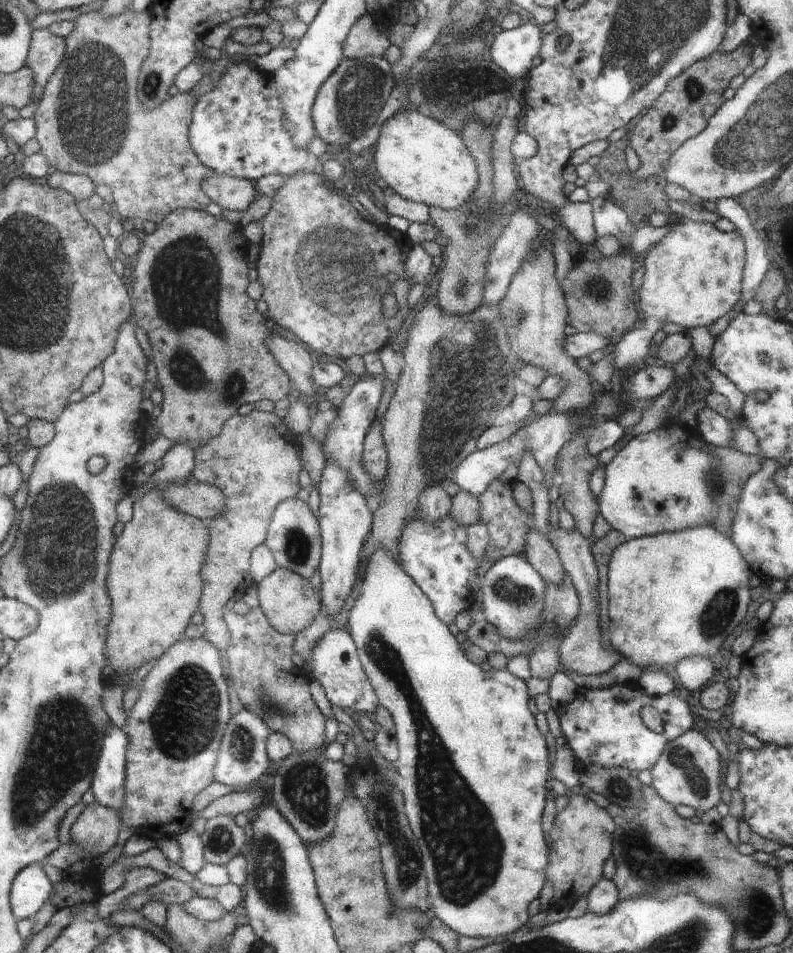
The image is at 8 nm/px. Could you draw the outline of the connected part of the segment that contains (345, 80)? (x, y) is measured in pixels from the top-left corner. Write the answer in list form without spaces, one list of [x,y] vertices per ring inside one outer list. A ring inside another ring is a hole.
[[[382,57],[343,59],[338,70],[320,87],[312,118],[320,146],[335,146],[344,154],[349,144],[376,123],[382,107],[395,87],[393,65]]]

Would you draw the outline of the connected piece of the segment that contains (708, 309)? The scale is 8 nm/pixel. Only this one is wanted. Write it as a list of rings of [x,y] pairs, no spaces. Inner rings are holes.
[[[682,218],[679,223],[676,225],[672,225],[671,231],[667,233],[667,235],[655,244],[650,250],[647,252],[647,256],[644,258],[644,268],[645,274],[643,278],[643,284],[641,289],[638,290],[639,298],[640,298],[640,306],[642,312],[644,312],[644,326],[639,329],[634,329],[632,332],[628,332],[627,335],[624,335],[622,340],[617,342],[613,342],[610,347],[610,351],[613,354],[613,365],[615,366],[615,373],[619,374],[619,372],[623,372],[625,369],[629,368],[632,364],[644,362],[643,358],[649,354],[650,344],[652,343],[652,337],[654,334],[661,329],[662,323],[676,323],[680,325],[683,330],[687,331],[689,329],[693,329],[694,327],[706,327],[713,328],[714,322],[718,320],[718,318],[722,318],[725,314],[731,311],[732,306],[738,302],[738,296],[741,296],[740,292],[740,282],[743,282],[743,268],[746,266],[745,264],[745,246],[743,243],[743,238],[740,236],[738,231],[733,231],[729,233],[721,232],[718,230],[716,225],[712,223],[699,223],[696,221],[691,221],[688,219]]]

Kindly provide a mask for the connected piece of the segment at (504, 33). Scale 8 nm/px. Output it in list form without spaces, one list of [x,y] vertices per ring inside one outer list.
[[[526,22],[512,30],[498,29],[491,37],[488,59],[513,79],[524,78],[540,56],[543,34],[538,27]]]

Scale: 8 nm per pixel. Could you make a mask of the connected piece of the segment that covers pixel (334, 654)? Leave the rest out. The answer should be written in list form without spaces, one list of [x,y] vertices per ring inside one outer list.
[[[340,627],[331,628],[314,646],[311,663],[304,662],[304,664],[304,669],[309,667],[310,672],[325,690],[325,695],[333,706],[349,711],[355,716],[361,713],[372,716],[375,708],[379,705],[379,700],[362,668],[350,631]]]

